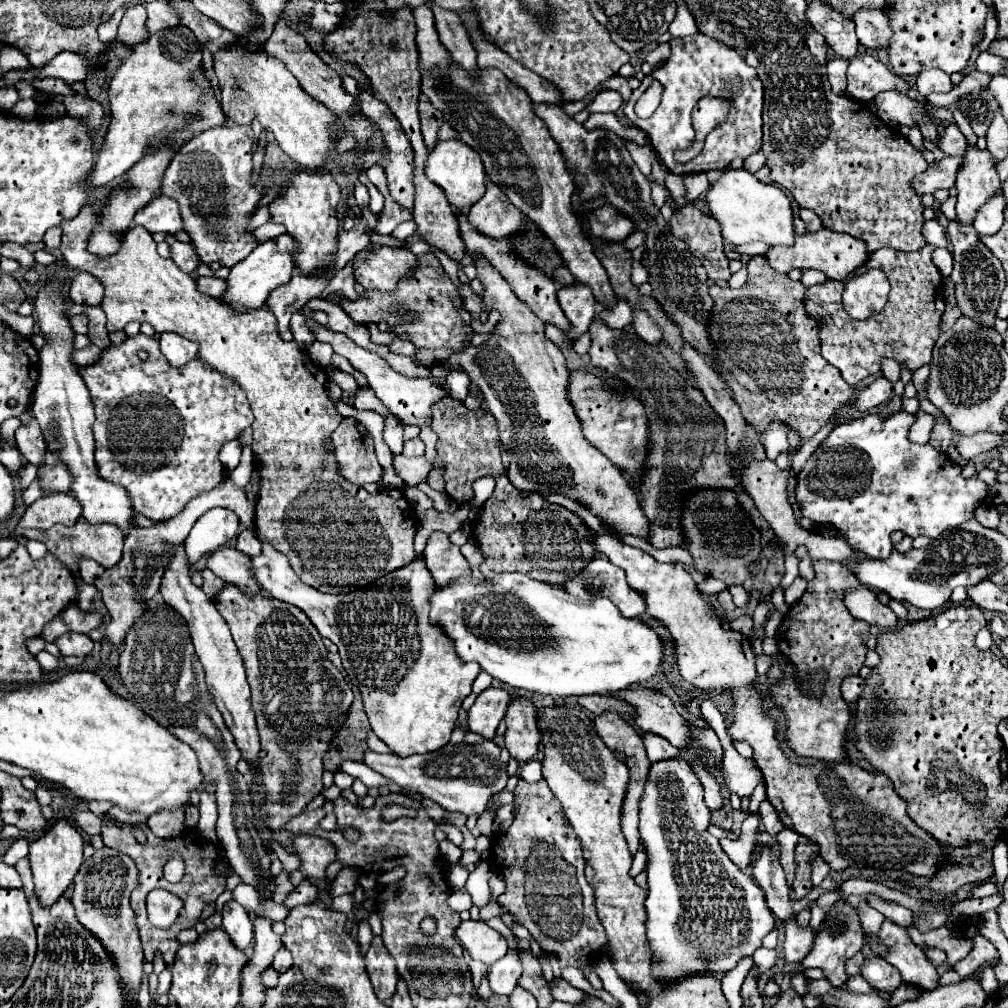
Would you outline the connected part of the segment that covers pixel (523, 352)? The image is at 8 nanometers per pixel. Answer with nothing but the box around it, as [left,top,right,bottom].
[447,260,647,540]

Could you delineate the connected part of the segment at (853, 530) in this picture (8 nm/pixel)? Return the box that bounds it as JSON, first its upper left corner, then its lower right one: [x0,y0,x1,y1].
[795,410,987,558]

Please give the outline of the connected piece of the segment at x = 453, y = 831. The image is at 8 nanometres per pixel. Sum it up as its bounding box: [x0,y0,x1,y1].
[436,824,463,849]

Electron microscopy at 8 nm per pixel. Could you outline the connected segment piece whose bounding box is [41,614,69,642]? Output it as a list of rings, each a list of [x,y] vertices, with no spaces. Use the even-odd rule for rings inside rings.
[[[59,614],[59,616],[55,616],[51,622],[45,624],[45,628],[43,628],[43,632],[41,632],[41,638],[43,638],[45,642],[55,642],[55,638],[61,636],[61,634],[65,634],[67,630],[69,630],[69,628],[65,626],[63,616]]]

